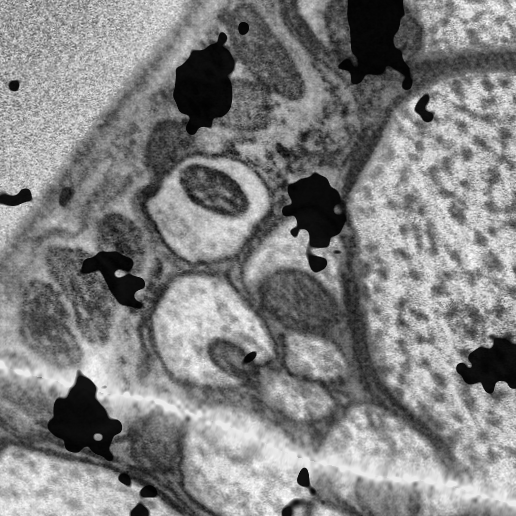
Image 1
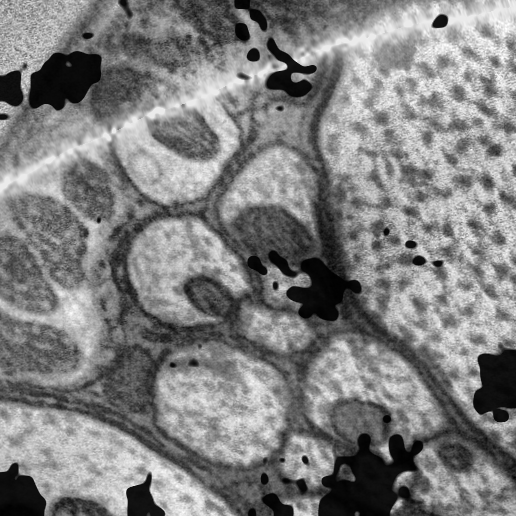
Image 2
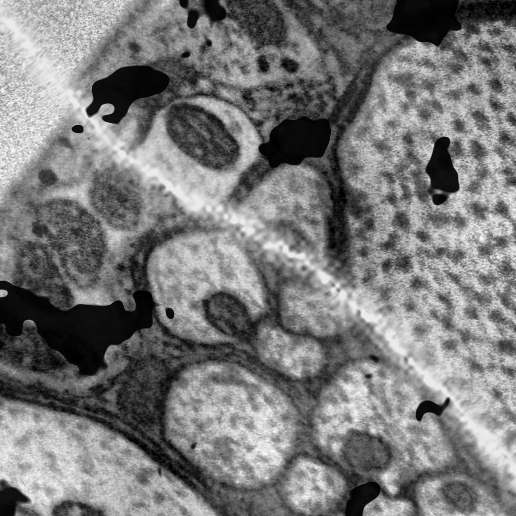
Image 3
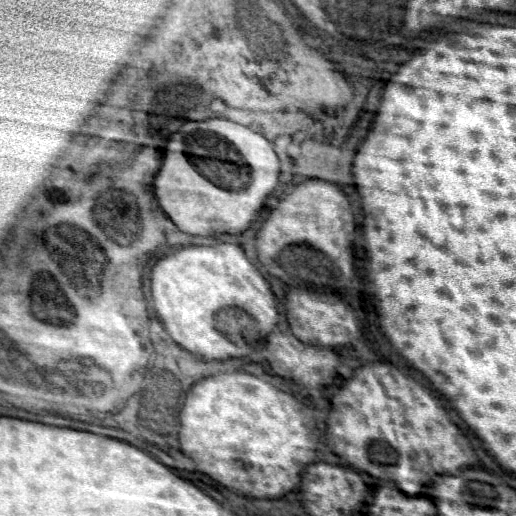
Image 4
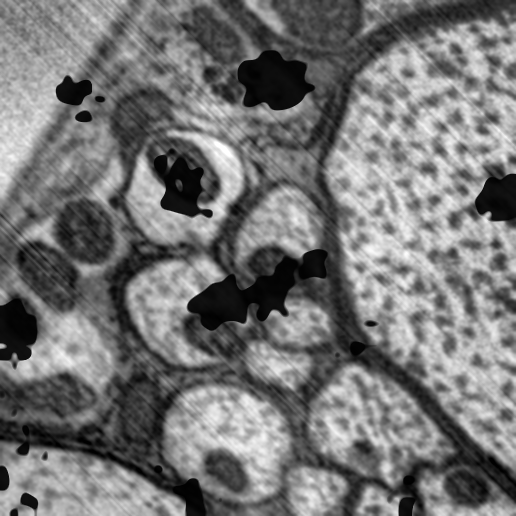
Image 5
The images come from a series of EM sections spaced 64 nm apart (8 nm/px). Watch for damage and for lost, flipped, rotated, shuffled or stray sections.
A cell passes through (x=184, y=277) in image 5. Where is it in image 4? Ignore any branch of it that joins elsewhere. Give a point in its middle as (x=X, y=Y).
(x=189, y=286)

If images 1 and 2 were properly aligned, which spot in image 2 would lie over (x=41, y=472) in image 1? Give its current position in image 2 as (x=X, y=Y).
(x=14, y=421)

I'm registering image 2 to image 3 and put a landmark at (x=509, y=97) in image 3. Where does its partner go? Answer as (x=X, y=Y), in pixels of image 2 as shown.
(x=485, y=64)

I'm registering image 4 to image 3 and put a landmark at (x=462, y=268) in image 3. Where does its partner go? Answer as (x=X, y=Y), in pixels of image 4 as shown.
(x=484, y=279)

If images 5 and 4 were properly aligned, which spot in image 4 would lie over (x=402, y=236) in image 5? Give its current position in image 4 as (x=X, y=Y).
(x=432, y=238)

